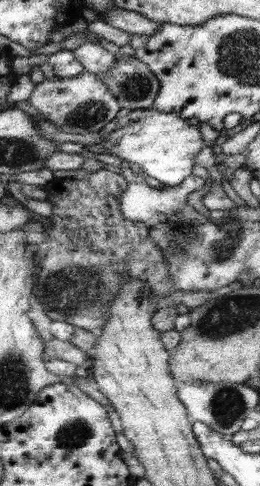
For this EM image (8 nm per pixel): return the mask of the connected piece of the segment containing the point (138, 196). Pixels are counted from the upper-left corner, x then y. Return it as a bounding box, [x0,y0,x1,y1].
[119,174,205,225]

